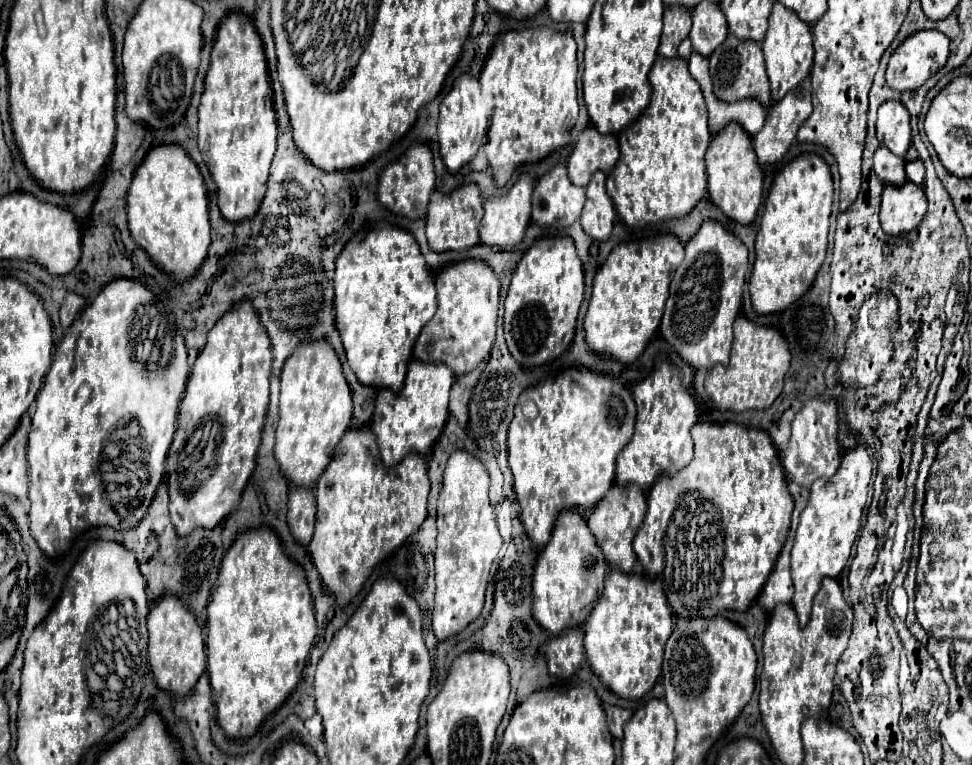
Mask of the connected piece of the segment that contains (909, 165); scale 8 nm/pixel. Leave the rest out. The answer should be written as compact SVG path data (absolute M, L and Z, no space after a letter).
M906 162L906 176L910 182L920 186L924 182L924 164L922 162Z

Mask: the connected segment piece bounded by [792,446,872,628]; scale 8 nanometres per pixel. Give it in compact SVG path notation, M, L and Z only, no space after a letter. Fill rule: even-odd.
M858 446L842 456L842 464L830 482L812 484L810 488L810 500L800 516L796 542L792 548L792 580L796 588L792 608L798 614L800 628L804 628L810 620L812 600L820 590L822 580L838 578L850 558L852 544L858 536L862 512L868 498L870 474L872 474L870 454L862 446Z

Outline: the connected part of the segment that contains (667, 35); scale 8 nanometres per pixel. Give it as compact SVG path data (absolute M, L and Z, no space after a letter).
M680 6L666 8L666 12L664 12L664 32L662 32L658 54L664 56L664 58L676 58L678 56L678 44L684 38L688 38L690 26L692 26L692 18L690 18L688 10L684 10Z

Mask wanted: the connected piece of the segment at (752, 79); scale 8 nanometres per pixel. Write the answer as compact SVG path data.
M728 36L720 48L708 58L710 60L710 76L714 82L714 94L722 102L736 102L744 98L760 100L764 108L770 110L772 98L770 98L770 84L764 70L764 56L758 42L738 42L734 36Z

